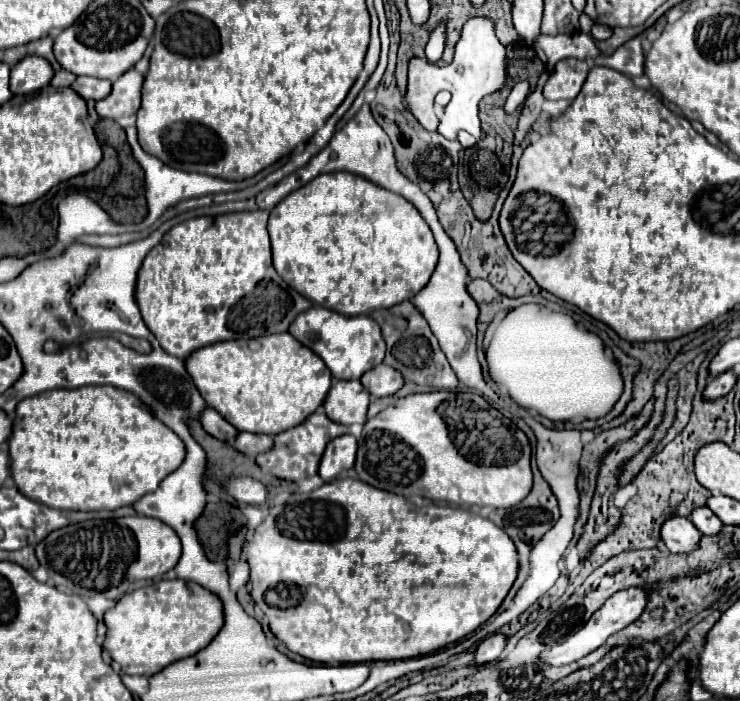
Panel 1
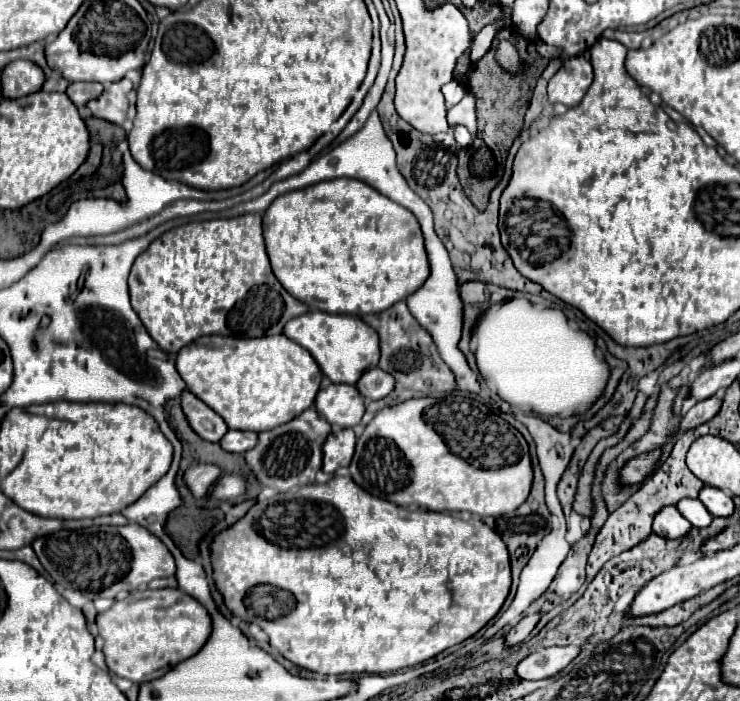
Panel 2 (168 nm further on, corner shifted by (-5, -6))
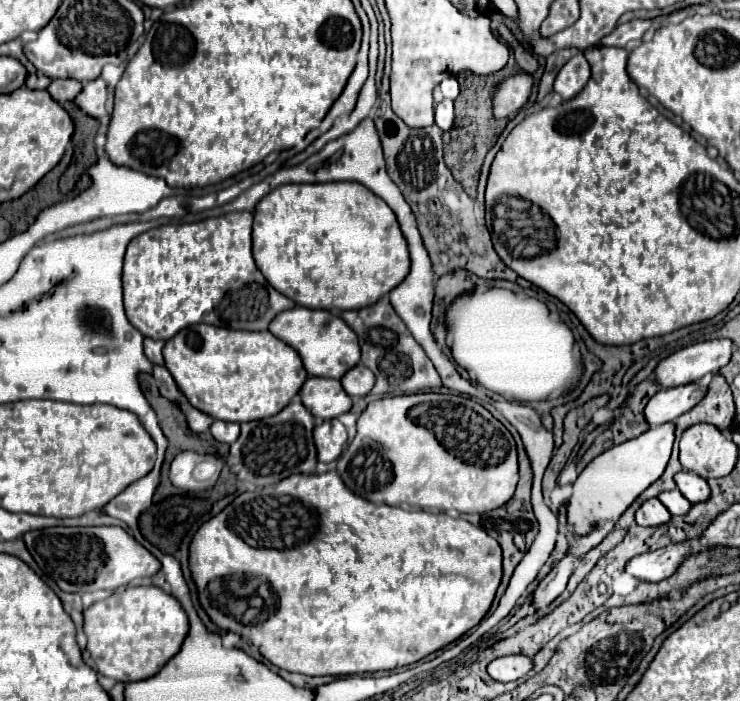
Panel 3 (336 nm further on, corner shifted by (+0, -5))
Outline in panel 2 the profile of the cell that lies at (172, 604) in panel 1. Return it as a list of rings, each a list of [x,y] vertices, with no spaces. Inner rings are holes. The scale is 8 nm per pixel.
[[[179,588],[133,592],[97,616],[99,634],[105,640],[103,654],[109,670],[135,684],[151,682],[167,674],[177,662],[195,656],[211,636],[209,610]]]

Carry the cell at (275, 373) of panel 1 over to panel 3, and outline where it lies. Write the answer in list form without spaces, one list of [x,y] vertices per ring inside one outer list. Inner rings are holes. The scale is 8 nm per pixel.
[[[206,323],[190,325],[166,341],[164,365],[188,403],[212,419],[254,421],[288,405],[308,377],[300,357],[268,331],[230,331]]]

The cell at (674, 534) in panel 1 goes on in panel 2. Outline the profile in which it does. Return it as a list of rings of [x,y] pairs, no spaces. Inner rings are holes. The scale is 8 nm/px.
[[[667,506],[665,510],[661,510],[661,514],[657,514],[655,522],[653,522],[653,532],[661,538],[669,538],[669,540],[677,540],[683,538],[685,534],[689,534],[693,526],[681,516],[681,512],[675,506]]]

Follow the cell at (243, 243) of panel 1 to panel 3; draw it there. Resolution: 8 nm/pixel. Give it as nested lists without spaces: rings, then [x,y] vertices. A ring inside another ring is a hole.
[[[238,211],[196,223],[162,225],[132,239],[124,257],[124,309],[128,321],[150,339],[168,341],[180,329],[194,323],[216,327],[266,331],[272,317],[284,309],[292,309],[292,301],[278,293],[258,271],[252,259],[252,213]]]

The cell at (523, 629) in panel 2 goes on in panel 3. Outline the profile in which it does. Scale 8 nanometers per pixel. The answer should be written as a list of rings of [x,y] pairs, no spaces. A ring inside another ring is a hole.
[[[666,423],[656,429],[648,429],[636,439],[624,441],[620,445],[614,445],[600,453],[596,459],[592,459],[586,469],[578,475],[574,481],[574,493],[568,503],[566,513],[566,529],[568,529],[568,549],[564,557],[558,561],[558,565],[538,583],[534,591],[534,607],[540,609],[544,605],[550,605],[564,589],[566,583],[578,565],[578,561],[596,545],[602,543],[602,539],[614,529],[620,515],[634,503],[634,499],[648,489],[666,469],[666,463],[670,459],[672,443],[674,443],[674,423]]]

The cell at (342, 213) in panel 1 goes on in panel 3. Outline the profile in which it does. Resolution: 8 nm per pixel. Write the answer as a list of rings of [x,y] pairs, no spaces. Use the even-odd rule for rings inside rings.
[[[310,183],[282,185],[258,201],[254,207],[254,261],[266,281],[292,299],[310,309],[346,311],[362,309],[388,295],[408,275],[408,245],[400,233],[396,215],[380,197],[360,183]]]

